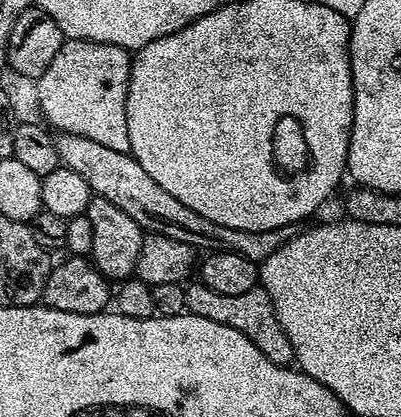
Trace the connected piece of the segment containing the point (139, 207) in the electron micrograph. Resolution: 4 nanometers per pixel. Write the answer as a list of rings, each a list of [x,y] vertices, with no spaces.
[[[60,133],[56,137],[56,146],[63,168],[78,171],[78,175],[86,179],[95,196],[110,199],[114,207],[126,211],[126,215],[130,215],[130,219],[134,219],[134,223],[138,223],[145,234],[168,237],[172,241],[186,243],[197,251],[246,255],[246,259],[259,263],[274,255],[274,251],[278,251],[282,243],[289,241],[298,232],[296,225],[278,227],[274,231],[238,231],[238,227],[222,227],[211,219],[198,215],[198,211],[190,211],[190,207],[186,207],[186,203],[178,203],[174,195],[162,191],[162,187],[158,187],[158,183],[154,183],[154,179],[150,179],[150,175],[142,171],[131,152],[105,147],[78,133]]]

